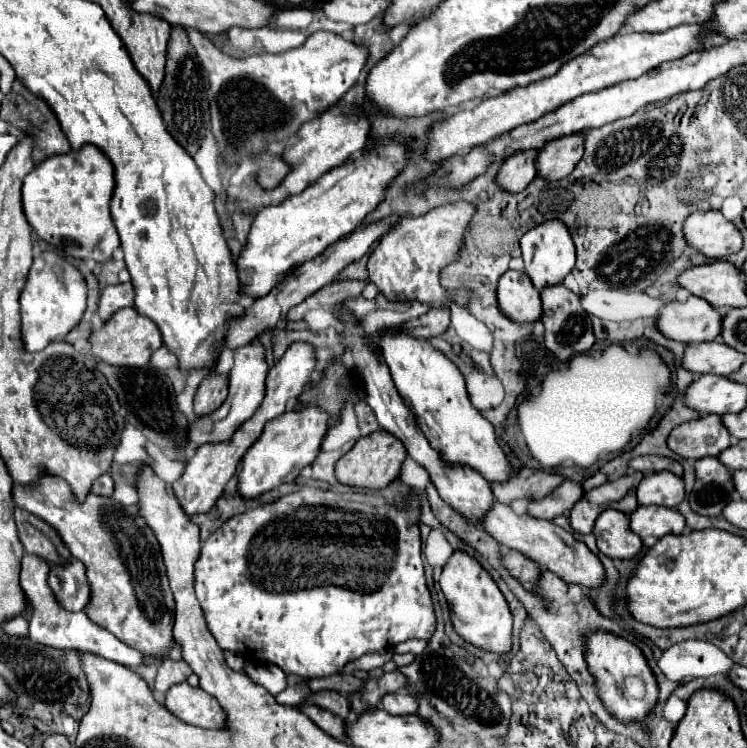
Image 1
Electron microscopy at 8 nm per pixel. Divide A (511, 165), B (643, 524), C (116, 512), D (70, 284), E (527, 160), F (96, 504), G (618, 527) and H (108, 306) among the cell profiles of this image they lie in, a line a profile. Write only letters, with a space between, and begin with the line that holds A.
A E
B
C F
D
G
H

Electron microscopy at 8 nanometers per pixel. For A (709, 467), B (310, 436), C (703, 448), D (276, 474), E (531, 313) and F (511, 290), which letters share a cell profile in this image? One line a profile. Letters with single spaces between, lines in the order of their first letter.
A
B D
C
E F

